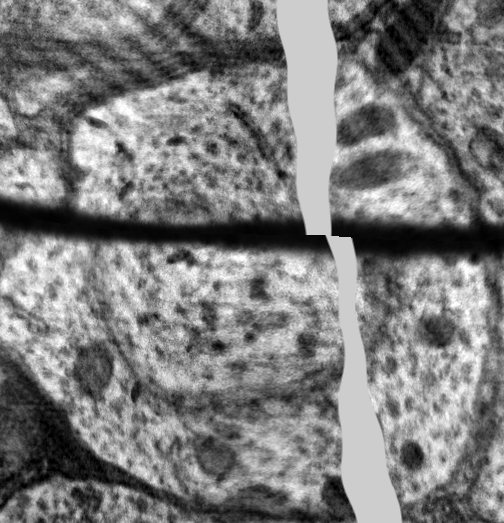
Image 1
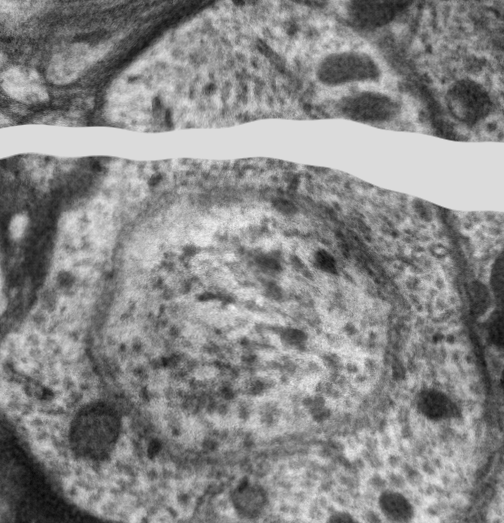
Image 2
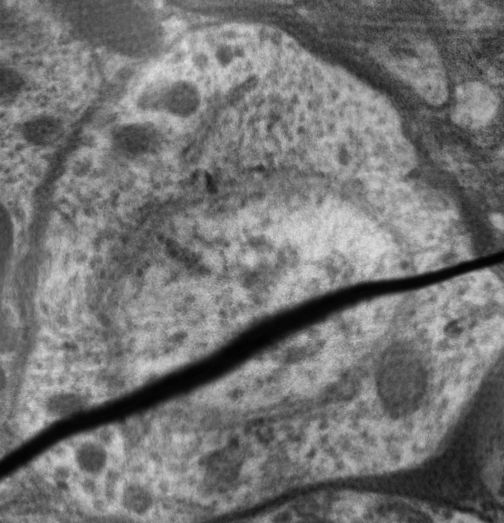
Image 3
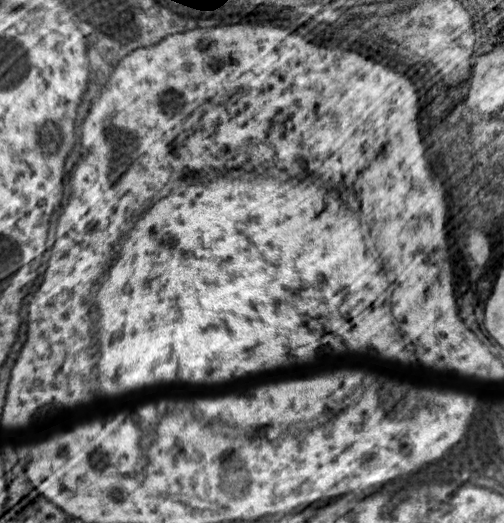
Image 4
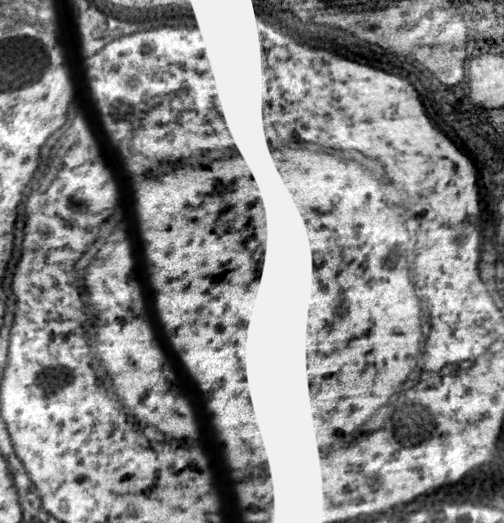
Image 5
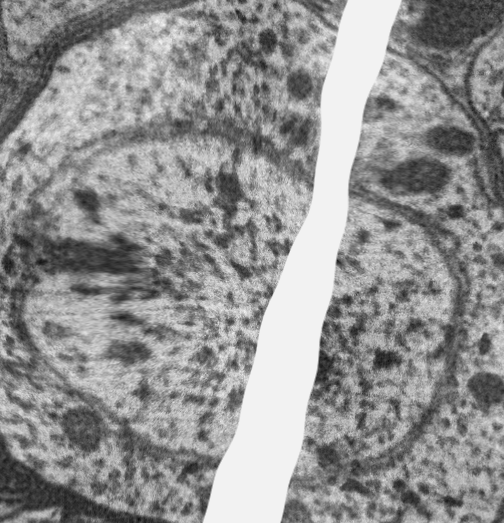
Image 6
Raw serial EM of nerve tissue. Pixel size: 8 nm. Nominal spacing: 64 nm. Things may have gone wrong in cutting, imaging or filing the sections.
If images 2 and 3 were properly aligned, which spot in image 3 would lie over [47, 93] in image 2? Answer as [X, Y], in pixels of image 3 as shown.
[450, 115]

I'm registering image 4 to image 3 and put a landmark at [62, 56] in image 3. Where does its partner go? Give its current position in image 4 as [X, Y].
[57, 29]

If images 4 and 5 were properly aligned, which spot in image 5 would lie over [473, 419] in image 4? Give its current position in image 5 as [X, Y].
[488, 446]

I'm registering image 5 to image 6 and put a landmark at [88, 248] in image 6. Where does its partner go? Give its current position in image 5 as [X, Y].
[383, 249]

